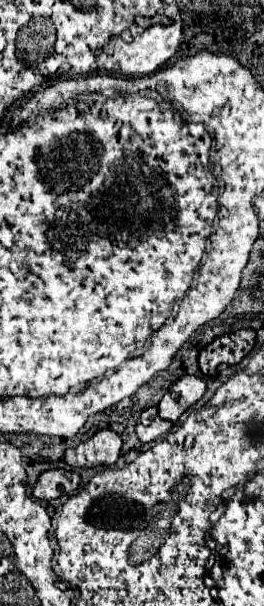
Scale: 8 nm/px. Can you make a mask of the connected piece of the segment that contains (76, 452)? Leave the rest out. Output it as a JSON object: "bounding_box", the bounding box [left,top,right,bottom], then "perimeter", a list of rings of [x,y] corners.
{"bounding_box":[64,430,120,468],"perimeter":[[[112,430],[96,432],[88,442],[68,448],[64,460],[72,468],[96,468],[96,466],[112,466],[120,456],[120,436]]]}

